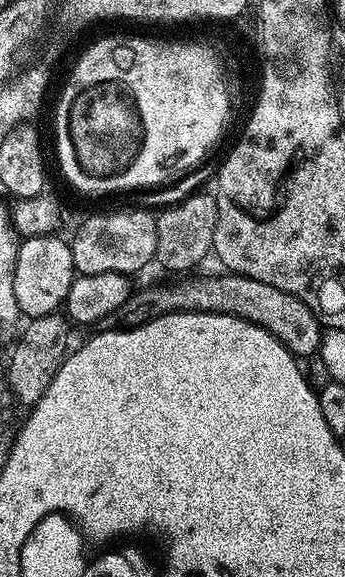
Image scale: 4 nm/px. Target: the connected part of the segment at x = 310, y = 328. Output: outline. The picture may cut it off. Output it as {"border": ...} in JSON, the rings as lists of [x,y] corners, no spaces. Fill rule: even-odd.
{"border":[[[219,273],[216,276],[191,275],[189,278],[174,278],[171,279],[174,280],[171,284],[154,284],[151,288],[140,289],[139,292],[138,289],[131,291],[128,302],[124,302],[124,306],[120,306],[120,310],[113,316],[100,322],[101,331],[112,332],[119,326],[138,328],[141,324],[173,312],[211,312],[239,317],[268,329],[295,357],[303,358],[302,356],[313,353],[315,355],[319,351],[322,325],[304,302],[266,282],[234,273]]]}

